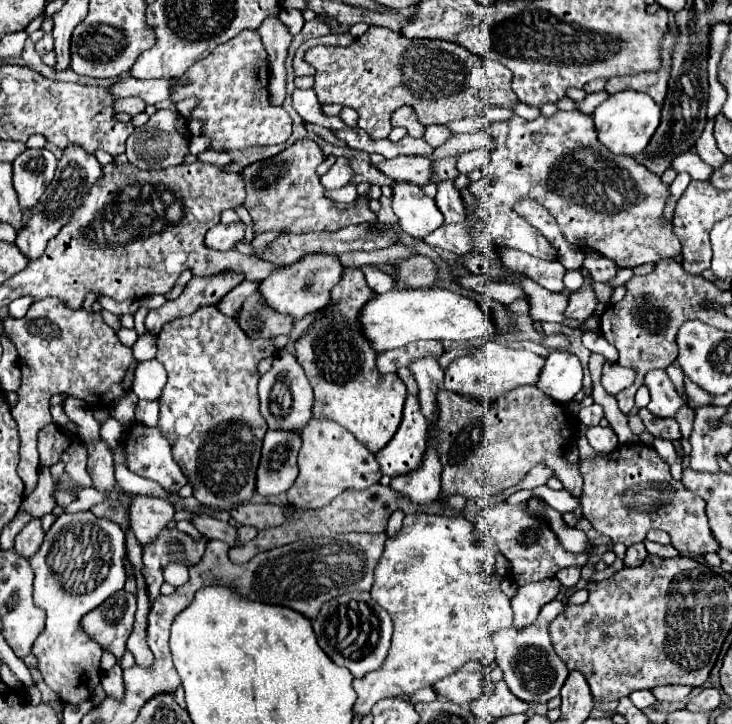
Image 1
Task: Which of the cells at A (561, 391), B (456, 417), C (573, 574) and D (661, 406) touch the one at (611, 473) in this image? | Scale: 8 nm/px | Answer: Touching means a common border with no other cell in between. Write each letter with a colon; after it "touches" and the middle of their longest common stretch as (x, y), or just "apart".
A: apart
B: touches (582, 479)
C: apart
D: apart

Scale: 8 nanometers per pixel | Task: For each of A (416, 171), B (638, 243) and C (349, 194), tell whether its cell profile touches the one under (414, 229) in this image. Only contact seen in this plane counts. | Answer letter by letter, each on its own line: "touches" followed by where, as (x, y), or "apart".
A: touches (409, 182)
B: touches (433, 231)
C: apart

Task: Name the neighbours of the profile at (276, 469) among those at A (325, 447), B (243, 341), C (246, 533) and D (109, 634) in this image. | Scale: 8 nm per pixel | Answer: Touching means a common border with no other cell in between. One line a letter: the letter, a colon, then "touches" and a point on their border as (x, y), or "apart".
A: touches (297, 462)
B: touches (258, 461)
C: apart
D: apart

